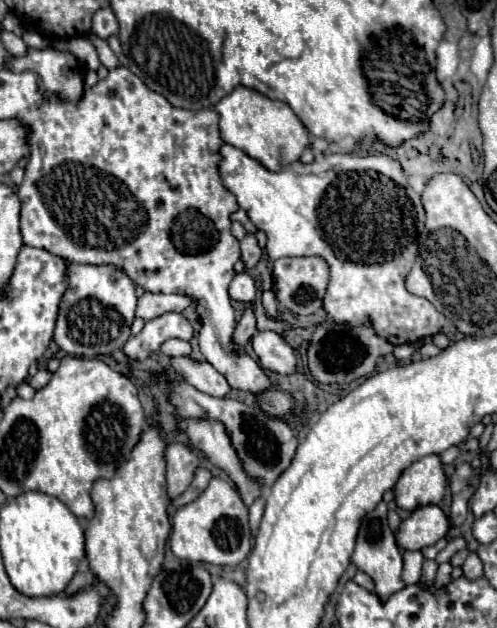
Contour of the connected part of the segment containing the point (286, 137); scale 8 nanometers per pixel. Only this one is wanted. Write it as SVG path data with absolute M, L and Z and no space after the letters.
M236 86L216 104L216 112L220 114L222 140L244 150L248 156L256 158L270 170L278 170L286 164L296 162L310 142L306 126L298 120L298 116L286 102L272 100L252 88Z

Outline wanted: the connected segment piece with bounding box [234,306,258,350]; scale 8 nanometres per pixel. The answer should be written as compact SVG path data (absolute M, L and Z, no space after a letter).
M248 306L242 314L242 318L238 320L238 326L236 326L236 332L234 332L234 342L236 346L242 350L244 344L248 342L248 338L252 338L256 334L256 316L254 316L254 310Z

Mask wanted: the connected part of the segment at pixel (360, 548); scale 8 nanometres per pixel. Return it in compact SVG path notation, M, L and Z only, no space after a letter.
M380 502L362 522L358 538L356 538L356 548L352 554L352 562L358 566L358 570L366 572L372 580L374 580L374 594L386 602L388 596L392 596L394 592L400 592L402 588L406 588L404 580L402 580L402 552L396 544L394 532L390 530L388 522L386 522L386 504Z

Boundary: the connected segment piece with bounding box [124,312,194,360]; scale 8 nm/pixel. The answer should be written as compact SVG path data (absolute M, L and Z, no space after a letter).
M168 312L164 316L158 316L142 328L140 334L130 336L130 340L124 346L124 354L132 360L146 360L152 352L160 348L160 344L168 338L182 338L190 340L194 334L190 322L178 314L178 312Z

